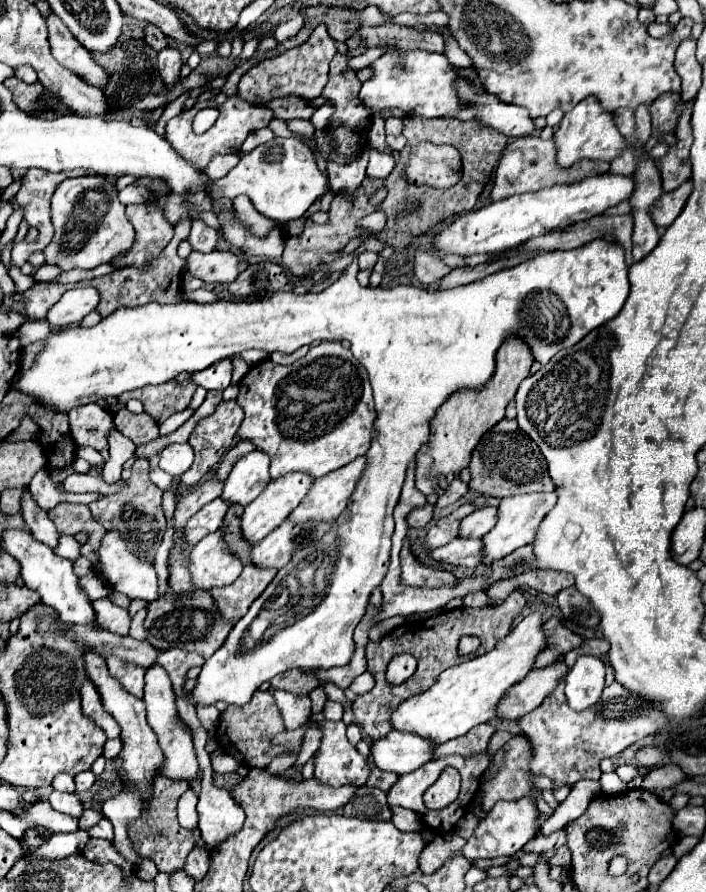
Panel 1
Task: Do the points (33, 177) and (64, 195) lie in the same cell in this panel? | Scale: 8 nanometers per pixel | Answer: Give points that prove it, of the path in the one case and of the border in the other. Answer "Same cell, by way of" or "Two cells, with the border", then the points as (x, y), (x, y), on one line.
Two cells, with the border (46, 247), (50, 243), (51, 238), (54, 238), (55, 233), (51, 220), (51, 200), (54, 191), (56, 191), (58, 185), (64, 179), (76, 177)

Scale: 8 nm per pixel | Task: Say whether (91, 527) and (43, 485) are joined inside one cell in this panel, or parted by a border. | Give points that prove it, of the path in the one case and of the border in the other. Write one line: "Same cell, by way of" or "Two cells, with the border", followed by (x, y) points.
Two cells, with the border (47, 512), (54, 510), (58, 505), (61, 505), (62, 503), (75, 503), (88, 506)

